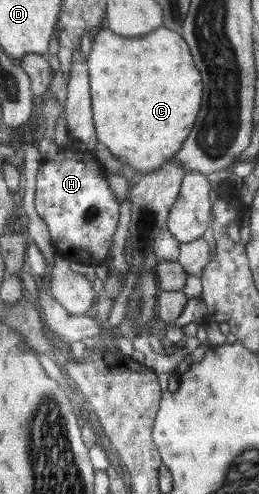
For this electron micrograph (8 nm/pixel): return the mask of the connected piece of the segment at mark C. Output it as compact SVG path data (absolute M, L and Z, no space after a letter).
M164 26L154 30L152 33L148 33L141 37L124 37L118 35L110 28L99 29L95 31L92 36L92 45L89 56L87 58L87 64L90 65L90 79L91 79L91 96L93 99L93 118L95 121L95 128L97 129L97 136L99 141L106 146L109 151L120 161L120 163L129 164L135 170L139 170L142 174L151 173L155 170L159 170L164 162L168 162L179 151L180 146L187 139L187 135L195 125L194 119L197 118L198 105L200 105L200 74L198 68L195 66L195 62L192 63L192 55L190 48L187 46L187 42L183 39L179 33L170 31Z

